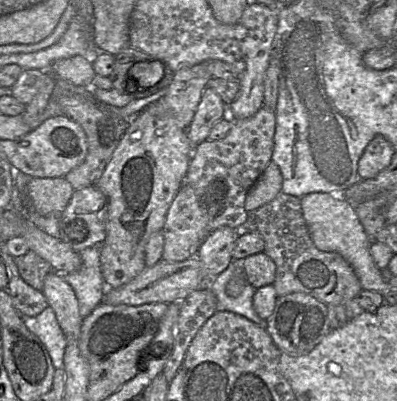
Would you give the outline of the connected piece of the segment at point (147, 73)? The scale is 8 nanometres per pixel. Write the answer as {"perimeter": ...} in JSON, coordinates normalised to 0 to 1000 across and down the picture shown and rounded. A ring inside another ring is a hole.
{"perimeter":[[[401,150],[340,157],[320,180],[320,207],[343,204],[345,229],[327,234],[332,247],[373,242],[401,222],[390,212],[413,192],[413,162]]]}

